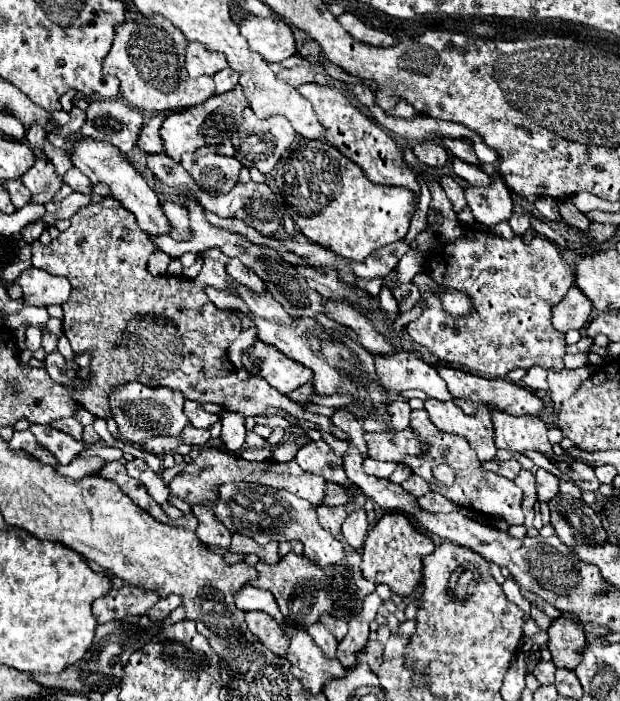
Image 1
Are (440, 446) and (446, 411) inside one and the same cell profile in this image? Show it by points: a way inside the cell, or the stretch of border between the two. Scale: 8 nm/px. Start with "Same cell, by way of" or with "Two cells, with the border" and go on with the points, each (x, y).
Two cells, with the border (424, 410), (426, 413), (429, 413), (431, 422), (441, 432), (448, 432), (465, 438), (482, 463)

